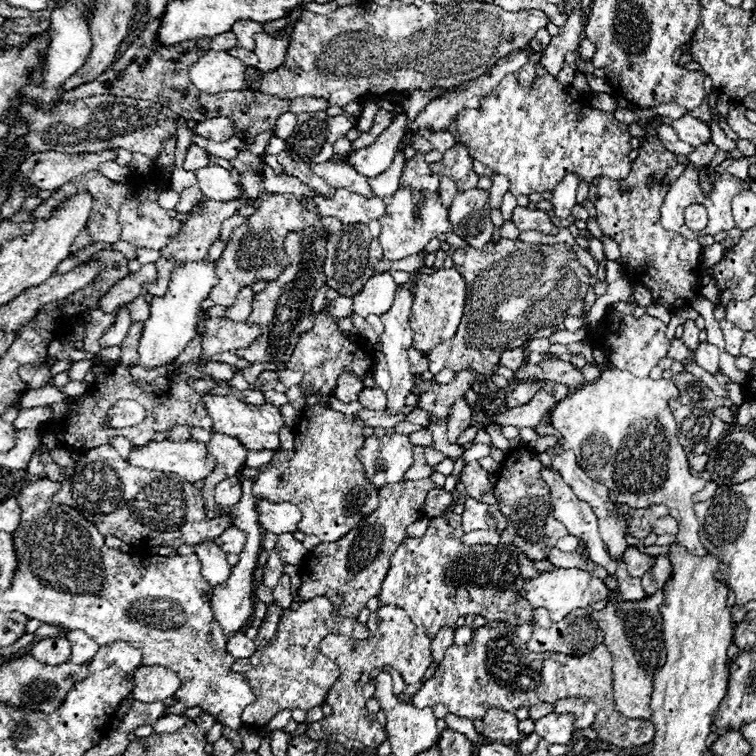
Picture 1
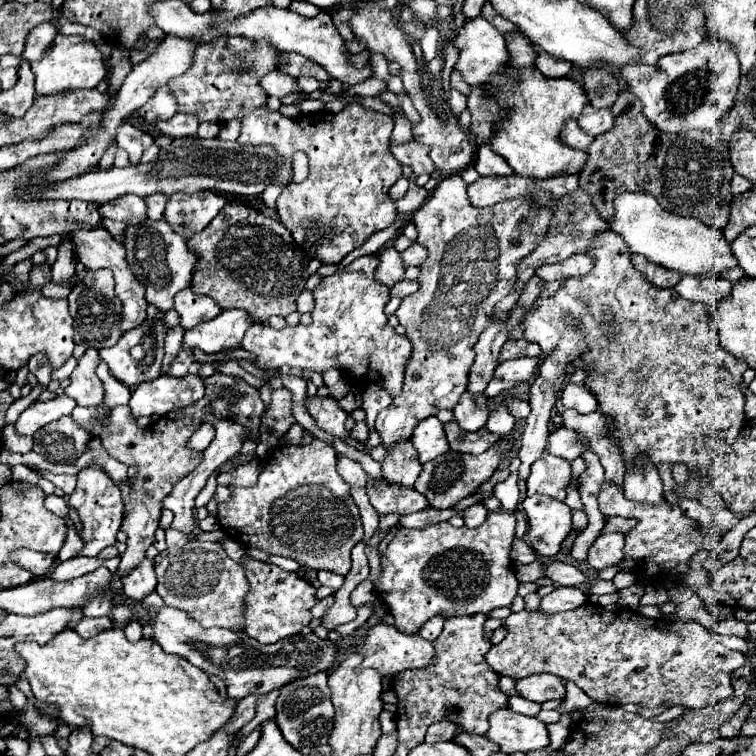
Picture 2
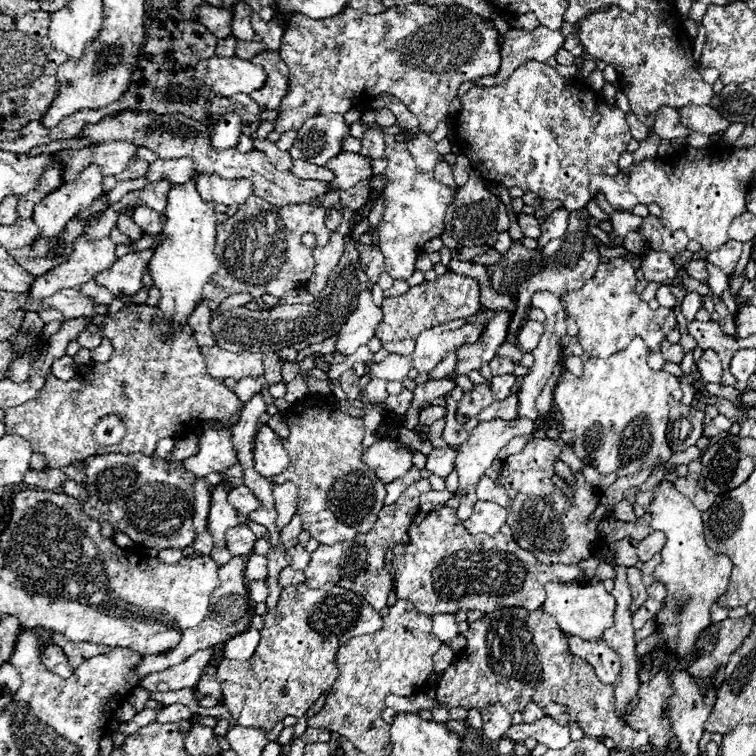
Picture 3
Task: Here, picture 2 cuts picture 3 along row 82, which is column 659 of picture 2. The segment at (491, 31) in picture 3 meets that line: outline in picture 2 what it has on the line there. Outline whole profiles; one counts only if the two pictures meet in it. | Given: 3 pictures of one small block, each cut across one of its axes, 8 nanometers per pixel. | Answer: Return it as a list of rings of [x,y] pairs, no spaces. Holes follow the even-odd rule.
[[[612,230],[600,232],[586,254],[594,260],[594,268],[586,276],[544,284],[534,304],[536,308],[524,316],[524,338],[540,344],[542,352],[548,356],[558,344],[566,328],[566,320],[578,320],[586,332],[590,348],[582,360],[594,364],[594,368],[586,370],[590,376],[588,388],[600,402],[598,412],[614,418],[614,430],[610,436],[620,442],[624,460],[630,462],[638,454],[644,454],[654,464],[682,462],[686,466],[700,468],[702,476],[710,480],[708,464],[712,464],[712,456],[708,456],[704,440],[716,432],[724,434],[726,440],[734,440],[744,428],[744,394],[738,384],[742,382],[742,374],[748,364],[722,348],[712,308],[684,300],[676,290],[656,288],[632,266],[628,244],[624,244],[620,234]]]

